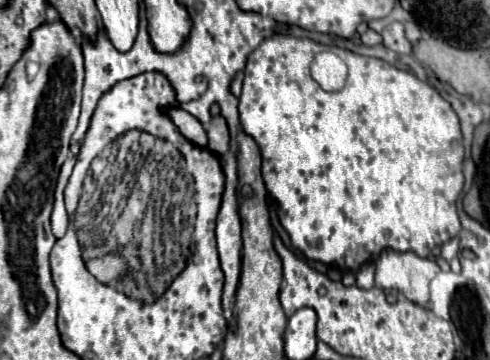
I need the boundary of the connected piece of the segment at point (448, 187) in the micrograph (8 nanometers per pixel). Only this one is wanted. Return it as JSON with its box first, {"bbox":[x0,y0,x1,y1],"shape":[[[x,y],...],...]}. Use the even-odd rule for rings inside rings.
{"bbox":[238,35,464,271],"shape":[[[272,35],[260,43],[260,47],[248,57],[246,69],[244,69],[244,87],[239,97],[238,112],[243,131],[246,131],[254,141],[258,143],[262,151],[262,177],[266,183],[268,193],[274,197],[278,203],[278,219],[282,227],[288,231],[290,241],[296,249],[300,249],[306,259],[320,261],[332,267],[338,267],[340,271],[358,271],[364,263],[374,261],[382,251],[392,249],[392,251],[412,251],[420,257],[430,255],[430,251],[438,245],[448,243],[452,237],[460,233],[460,219],[456,211],[456,199],[464,187],[464,175],[462,175],[462,159],[464,159],[464,145],[462,145],[462,133],[460,133],[460,123],[458,117],[452,109],[452,105],[428,83],[420,81],[414,73],[408,73],[404,69],[396,69],[394,65],[374,59],[374,57],[364,57],[356,55],[348,49],[340,49],[336,45],[322,45],[310,39],[298,39],[292,35]],[[320,51],[334,51],[348,63],[348,81],[342,91],[324,91],[318,87],[316,81],[310,77],[310,63],[316,53]]]}

